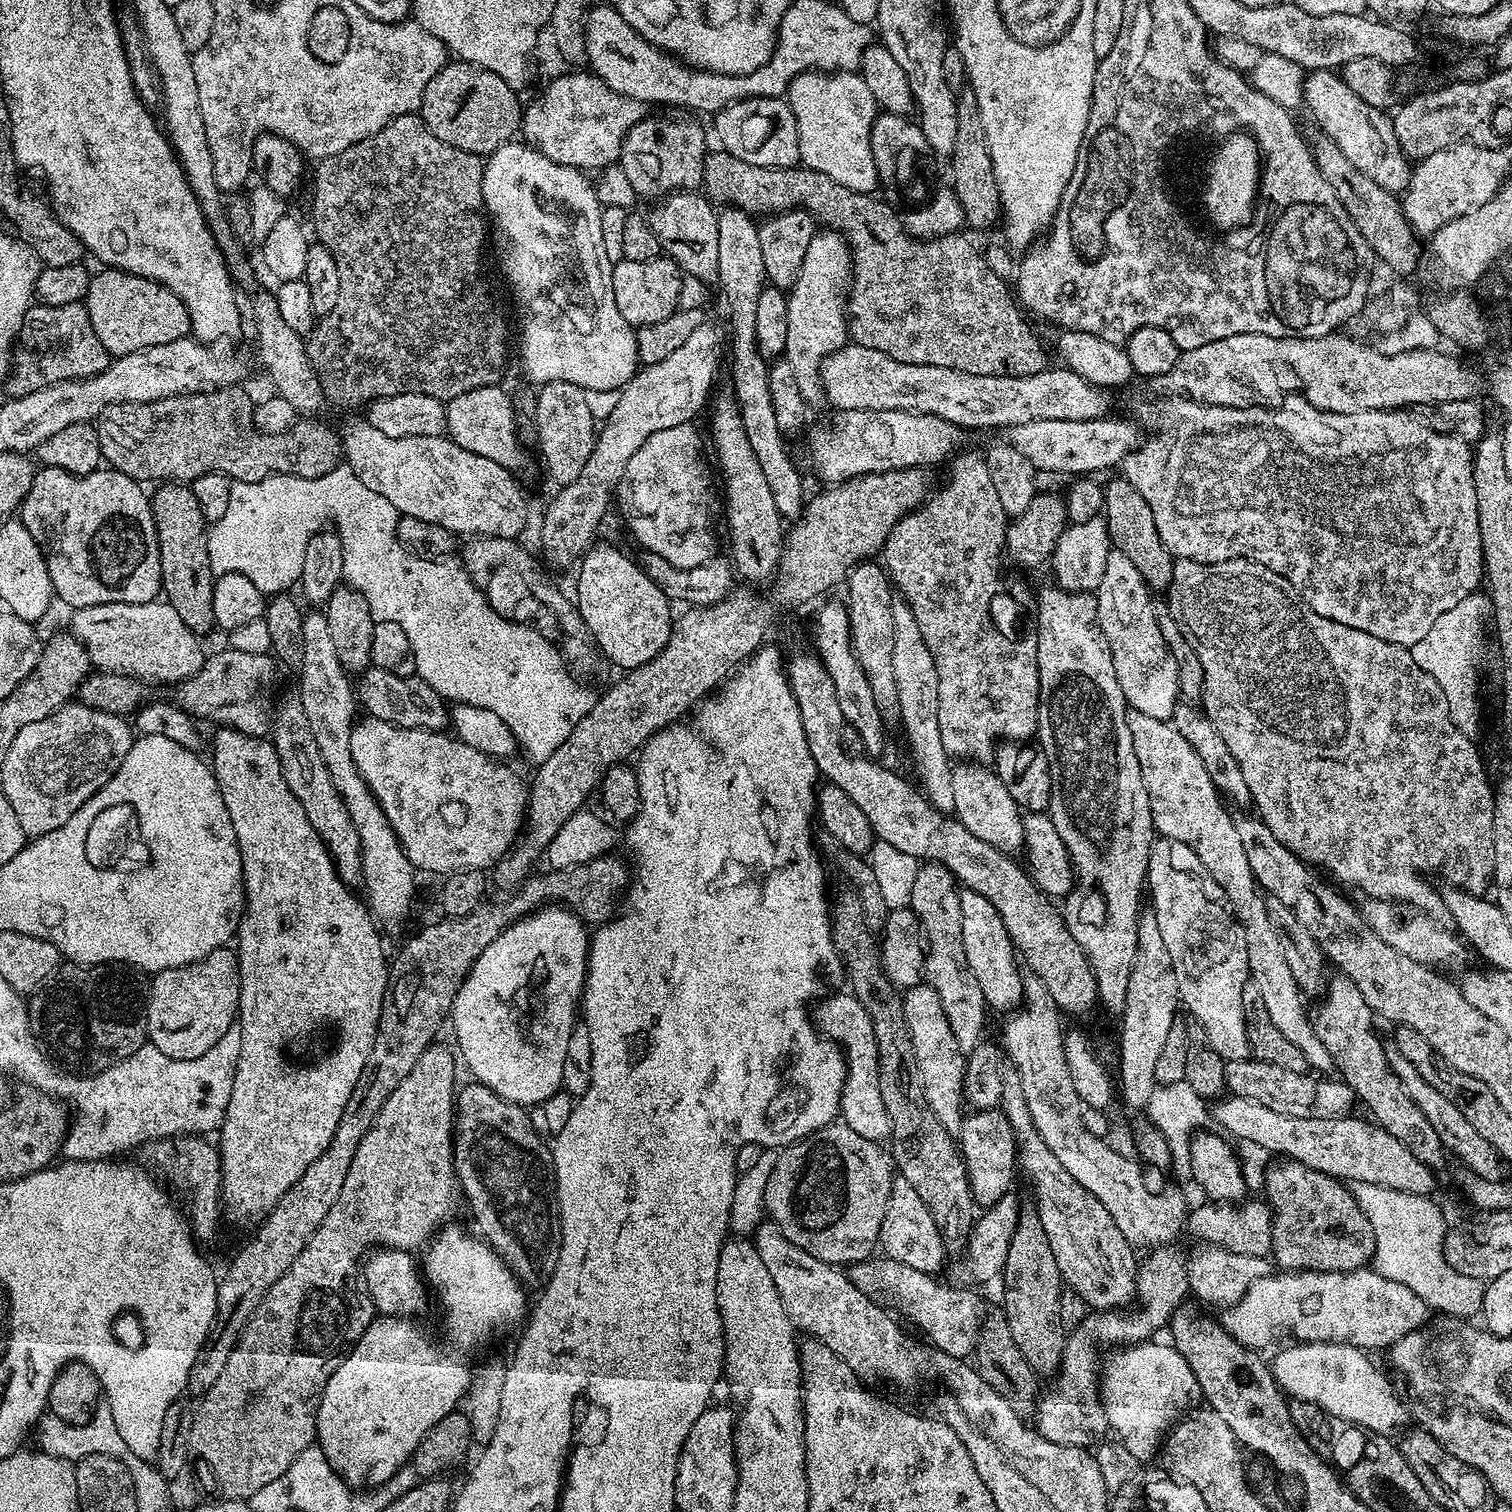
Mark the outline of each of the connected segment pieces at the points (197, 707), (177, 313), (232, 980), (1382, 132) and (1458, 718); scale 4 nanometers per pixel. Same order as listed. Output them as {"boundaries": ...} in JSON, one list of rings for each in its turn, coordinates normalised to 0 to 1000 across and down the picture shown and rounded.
{"boundaries":[[[[150,427],[146,429],[146,431],[141,434],[140,432],[136,436],[131,446],[116,453],[116,465],[130,477],[138,476],[140,480],[156,481],[160,485],[177,487],[180,483],[180,457],[183,455],[183,437],[177,433],[163,433]]],[[[69,177],[66,179],[69,180],[61,183],[57,203],[60,216],[62,216],[62,221],[65,221],[65,226],[70,229],[72,236],[107,229],[107,226],[115,226],[126,220],[127,214],[123,202],[109,188],[89,183],[79,177]]],[[[145,627],[122,640],[107,642],[100,646],[101,653],[99,651],[97,656],[97,687],[107,697],[116,701],[131,700],[149,684],[151,679],[157,677],[159,638],[157,630],[152,628]]],[[[868,45],[862,51],[862,71],[868,73],[870,82],[875,89],[880,91],[882,97],[890,102],[895,110],[898,110],[903,118],[909,118],[911,123],[926,128],[933,119],[935,109],[933,104],[925,95],[921,77],[915,71],[901,67],[893,57],[890,57],[888,50],[880,45]]],[[[981,391],[972,392],[962,403],[956,403],[940,425],[935,426],[933,431],[935,438],[948,447],[956,459],[959,475],[967,485],[976,488],[979,484],[979,441],[981,439],[981,412],[985,410],[985,397]]]]}

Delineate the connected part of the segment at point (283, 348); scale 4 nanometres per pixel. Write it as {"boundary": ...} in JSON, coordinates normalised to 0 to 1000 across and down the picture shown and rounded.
{"boundary":[[[172,193],[167,198],[167,209],[169,216],[169,225],[172,238],[181,255],[181,259],[191,266],[200,275],[209,275],[217,267],[210,247],[204,239],[202,224],[192,218],[185,207],[184,200],[179,193]]]}

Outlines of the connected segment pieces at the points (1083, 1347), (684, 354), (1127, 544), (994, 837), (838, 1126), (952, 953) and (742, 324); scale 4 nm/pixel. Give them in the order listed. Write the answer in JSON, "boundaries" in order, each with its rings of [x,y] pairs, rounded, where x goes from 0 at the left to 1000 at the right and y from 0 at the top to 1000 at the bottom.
{"boundaries":[[[[769,822],[763,825],[759,831],[753,834],[751,840],[751,858],[751,862],[745,866],[725,866],[720,870],[712,879],[708,879],[708,883],[704,887],[704,897],[701,901],[700,907],[698,908],[698,919],[696,921],[691,920],[686,925],[684,932],[684,944],[688,949],[691,950],[694,954],[702,956],[713,956],[722,958],[726,954],[729,953],[733,946],[733,938],[730,932],[730,927],[726,923],[726,905],[722,903],[722,891],[724,889],[738,889],[735,890],[748,890],[761,887],[762,884],[767,878],[772,879],[774,872],[778,866],[781,864],[782,860],[786,856],[785,831],[776,823]]],[[[466,212],[456,221],[453,228],[437,239],[425,241],[411,256],[408,268],[394,286],[394,294],[388,308],[385,308],[385,313],[380,319],[372,321],[360,339],[357,362],[360,371],[362,370],[368,376],[376,376],[378,373],[379,375],[395,356],[394,351],[402,339],[402,332],[405,331],[411,313],[414,313],[414,306],[419,303],[422,295],[430,287],[457,280],[465,269],[466,271],[478,228],[479,229],[479,216],[478,218],[471,212]]],[[[745,316],[732,318],[730,320],[729,342],[733,345],[733,353],[737,364],[745,366],[753,376],[753,380],[759,385],[760,390],[772,390],[775,385],[778,370],[771,364],[769,356],[766,356],[766,348],[763,348],[763,340],[758,333],[758,329]]],[[[635,504],[630,507],[631,533],[630,537],[632,542],[644,552],[644,554],[649,554],[655,560],[661,563],[674,564],[677,560],[677,540],[676,535],[668,528],[668,522],[665,522],[665,517],[660,515],[660,512],[653,505]]],[[[551,742],[546,746],[542,746],[540,749],[537,749],[535,751],[532,751],[529,754],[515,760],[513,771],[512,774],[509,774],[509,780],[507,782],[505,798],[510,809],[513,810],[516,817],[519,817],[522,821],[525,821],[525,824],[533,827],[533,829],[538,829],[538,832],[541,832],[547,836],[563,837],[573,834],[577,830],[577,825],[579,826],[582,822],[583,806],[586,806],[586,795],[589,795],[589,787],[591,780],[591,771],[589,764],[585,760],[584,762],[582,759],[583,757],[580,755],[570,753],[570,750],[565,750],[565,747],[562,747],[562,745],[560,745],[558,742]]],[[[609,571],[607,581],[604,581],[602,601],[608,608],[612,622],[610,647],[620,657],[623,668],[626,668],[626,676],[628,676],[634,692],[640,697],[644,691],[649,690],[652,665],[649,655],[647,655],[647,649],[644,649],[644,644],[642,644],[638,635],[639,628],[636,628],[636,599],[634,583],[625,571]]],[[[479,137],[475,142],[475,181],[474,185],[479,192],[479,198],[484,206],[484,218],[483,216],[483,230],[484,228],[484,254],[483,258],[487,261],[487,265],[491,274],[491,282],[493,284],[493,290],[496,290],[496,298],[499,298],[499,303],[501,303],[501,308],[504,308],[504,314],[509,321],[509,327],[512,327],[512,335],[515,335],[517,342],[524,345],[532,338],[533,327],[532,328],[532,317],[526,310],[526,307],[521,300],[519,294],[519,286],[515,282],[512,274],[512,266],[509,264],[509,254],[508,250],[509,239],[503,233],[500,226],[500,211],[501,210],[501,197],[504,197],[504,192],[507,189],[508,182],[504,171],[504,165],[501,160],[501,148],[498,144],[490,138]]]]}

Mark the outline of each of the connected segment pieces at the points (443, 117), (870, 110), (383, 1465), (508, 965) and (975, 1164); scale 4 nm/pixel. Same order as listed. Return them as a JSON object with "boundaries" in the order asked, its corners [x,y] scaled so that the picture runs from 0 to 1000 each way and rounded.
{"boundaries":[[[[297,41],[284,52],[276,76],[287,91],[292,91],[292,94],[303,97],[303,99],[320,104],[329,99],[329,97],[337,95],[341,87],[342,89],[345,87],[345,66],[344,69],[341,63],[343,63],[342,59],[329,52],[329,49],[313,42]]],[[[532,47],[522,54],[520,65],[528,81],[529,108],[552,118],[563,127],[579,128],[581,114],[575,89],[581,69],[568,47]]],[[[266,870],[247,872],[224,906],[221,906],[218,914],[216,914],[209,938],[209,952],[216,962],[216,967],[218,967],[231,984],[247,985],[263,975],[265,970],[272,966],[281,948],[292,940],[295,935],[305,931],[312,915],[313,905],[286,889],[285,885],[275,875],[274,872]]],[[[360,599],[355,601],[354,603],[349,604],[346,608],[342,608],[337,614],[334,614],[319,631],[313,636],[313,639],[310,643],[310,646],[306,649],[306,652],[302,655],[302,659],[299,663],[298,670],[298,677],[302,682],[301,692],[304,692],[304,698],[306,704],[312,708],[312,714],[316,717],[321,717],[327,724],[335,726],[338,730],[345,731],[359,731],[360,728],[364,727],[368,722],[371,722],[373,714],[373,703],[376,701],[376,692],[378,690],[378,679],[382,677],[382,667],[385,664],[386,657],[386,646],[389,643],[389,626],[390,624],[390,616],[386,608],[380,606],[376,601],[372,599]]],[[[646,734],[638,737],[635,743],[634,759],[638,765],[638,772],[640,775],[640,784],[644,794],[646,797],[655,798],[663,791],[667,790],[669,774],[673,772],[672,753],[668,747],[668,742],[661,734]]]]}

